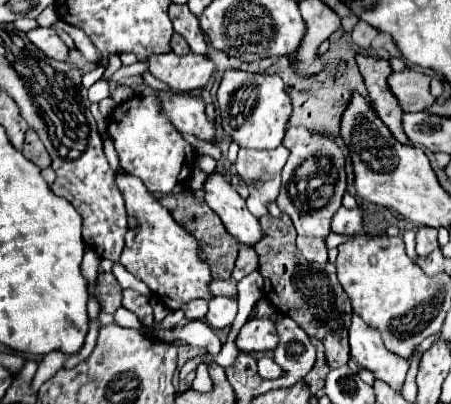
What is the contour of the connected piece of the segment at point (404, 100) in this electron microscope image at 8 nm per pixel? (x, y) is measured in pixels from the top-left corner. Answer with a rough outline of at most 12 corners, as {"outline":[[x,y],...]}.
{"outline":[[413,68],[389,76],[403,112],[435,102],[427,74]]}

